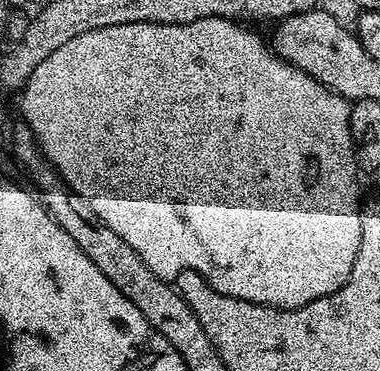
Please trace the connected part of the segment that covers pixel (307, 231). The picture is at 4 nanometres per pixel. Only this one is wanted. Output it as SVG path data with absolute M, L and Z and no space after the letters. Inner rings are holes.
M205 17L197 21L189 21L188 24L151 24L139 23L129 25L115 25L113 28L93 29L92 32L73 37L73 41L66 42L65 45L57 49L45 58L41 64L33 69L33 73L28 77L26 86L22 88L23 94L23 115L22 122L26 123L27 128L35 137L40 151L48 163L54 167L59 177L73 190L85 199L91 207L91 215L105 226L113 229L118 237L121 237L126 244L133 247L134 252L138 253L141 261L149 265L149 269L157 277L166 281L173 281L177 273L185 269L193 269L197 273L206 275L210 279L213 289L217 293L225 293L229 297L237 297L241 301L250 303L262 303L265 307L278 307L281 311L292 311L295 307L303 307L312 299L320 299L326 295L331 295L338 287L344 287L347 284L349 273L353 269L353 261L357 257L357 249L361 245L361 198L359 199L359 175L361 168L355 162L355 146L351 140L351 103L340 97L337 92L330 91L325 85L321 85L309 73L289 65L283 59L275 54L270 46L263 44L263 39L259 35L254 35L250 31L250 26L233 25L232 20L222 19L221 17Z

